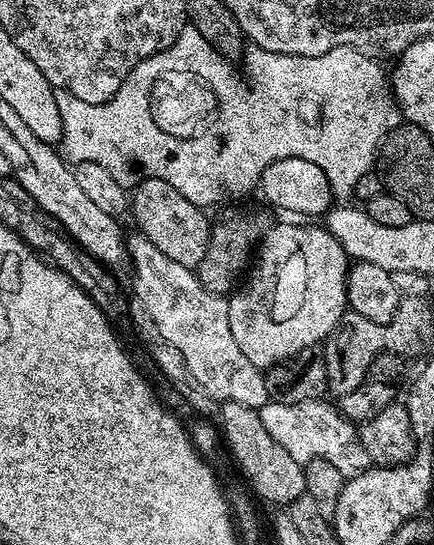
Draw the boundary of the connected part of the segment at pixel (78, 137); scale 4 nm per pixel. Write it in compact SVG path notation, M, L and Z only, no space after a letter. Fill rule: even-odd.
M185 27L179 34L181 41L175 41L179 44L179 55L183 55L186 62L205 75L221 97L223 111L219 125L215 127L217 131L196 141L172 139L169 135L160 140L156 133L151 133L151 137L133 137L133 133L125 133L125 86L121 86L117 95L113 95L105 103L87 103L85 99L59 91L55 98L63 124L62 152L72 162L98 163L124 187L134 187L146 177L165 179L165 183L173 183L173 187L177 187L177 191L181 191L181 195L185 195L189 203L208 207L214 201L221 200L226 189L231 193L238 189L254 190L259 184L263 168L277 159L300 157L309 163L317 163L317 167L325 171L331 169L331 173L339 173L339 165L343 165L343 181L351 181L351 133L355 133L359 141L382 142L389 130L400 124L401 110L398 104L392 103L388 74L383 74L383 69L379 66L382 64L378 60L368 57L360 49L350 53L348 45L337 45L333 51L325 51L316 57L294 57L252 48L250 52L253 55L253 65L261 65L261 69L255 71L255 79L259 81L259 95L253 95L247 93L247 87L241 87L241 83L237 83L237 73L229 73L232 62L219 54L211 46L209 39L201 35L199 29ZM351 93L355 93L359 101L371 101L371 105L359 105L355 121L351 121Z

